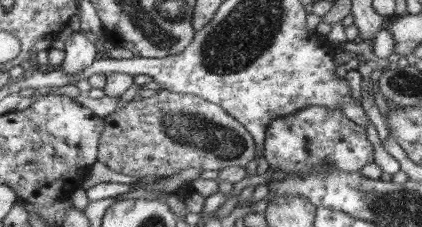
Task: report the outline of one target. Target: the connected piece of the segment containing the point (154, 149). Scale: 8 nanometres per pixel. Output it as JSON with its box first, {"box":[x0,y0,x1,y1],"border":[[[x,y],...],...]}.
{"box":[99,89,255,178],"border":[[[160,89],[156,95],[147,97],[147,99],[141,99],[141,101],[132,100],[126,107],[118,107],[115,112],[109,114],[105,118],[105,129],[101,133],[101,141],[99,142],[99,163],[106,165],[111,171],[122,173],[123,175],[132,175],[139,178],[149,178],[151,175],[172,175],[180,172],[182,169],[189,167],[197,167],[201,171],[217,171],[225,170],[226,167],[245,167],[253,155],[255,155],[255,143],[249,131],[246,130],[246,126],[235,120],[235,117],[231,116],[225,108],[221,108],[218,104],[211,103],[209,100],[202,99],[195,95],[182,95],[179,92],[173,92],[165,89]]]}

